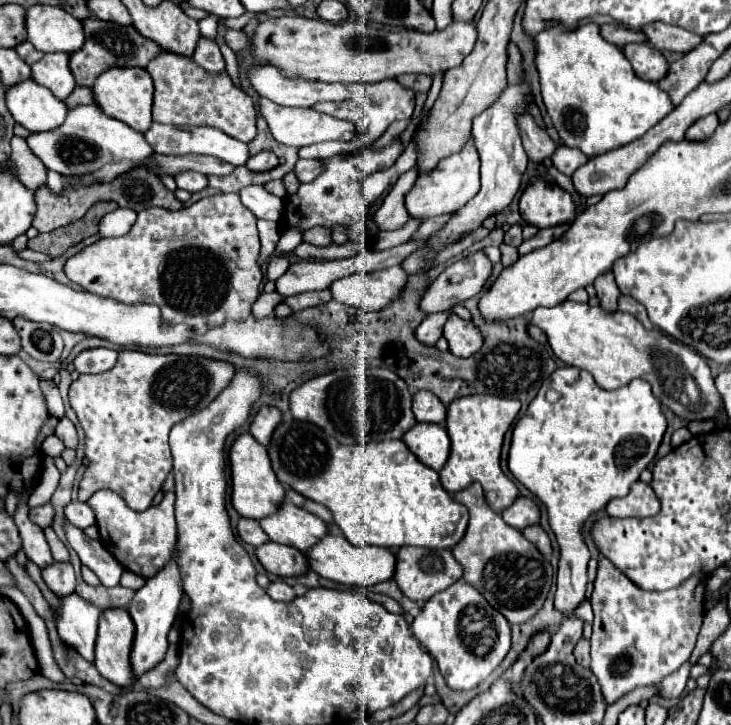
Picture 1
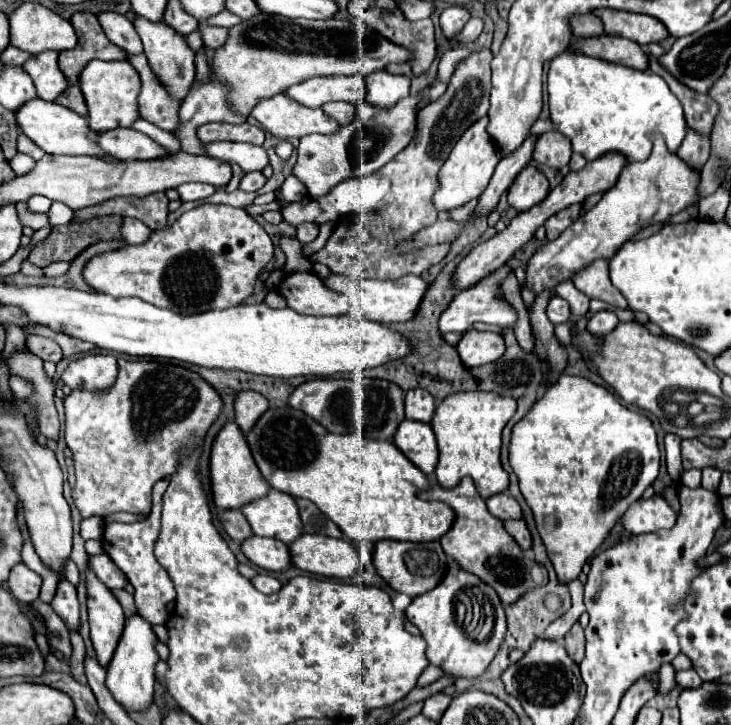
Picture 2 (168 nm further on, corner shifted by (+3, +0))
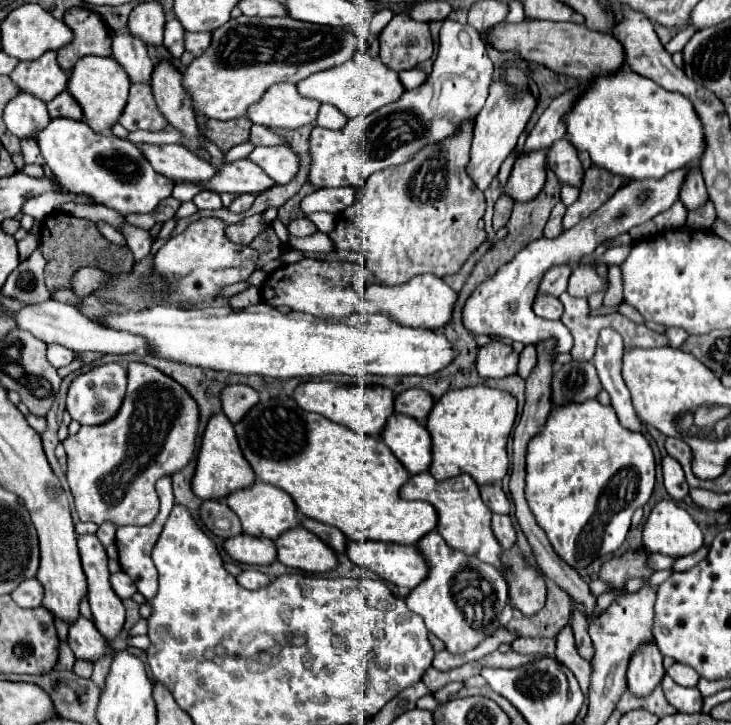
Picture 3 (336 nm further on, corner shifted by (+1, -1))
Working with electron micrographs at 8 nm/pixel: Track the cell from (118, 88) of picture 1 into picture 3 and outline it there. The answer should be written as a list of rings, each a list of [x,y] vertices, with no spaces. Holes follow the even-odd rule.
[[[83,56],[71,70],[71,78],[67,82],[67,92],[77,100],[83,110],[83,120],[95,132],[109,132],[111,126],[119,120],[129,96],[129,78],[125,70],[113,58],[99,58],[99,56]]]

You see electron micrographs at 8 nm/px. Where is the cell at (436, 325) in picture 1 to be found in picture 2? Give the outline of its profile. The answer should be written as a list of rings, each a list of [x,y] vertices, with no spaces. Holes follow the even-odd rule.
[[[505,265],[505,267],[501,267],[499,271],[495,271],[493,275],[481,279],[475,287],[457,293],[455,299],[451,301],[451,305],[449,305],[449,307],[441,313],[441,317],[439,317],[439,331],[441,331],[441,335],[445,335],[445,333],[449,333],[449,331],[463,333],[463,331],[467,331],[475,321],[483,321],[483,323],[499,325],[499,327],[513,327],[513,323],[515,323],[515,319],[517,319],[515,309],[513,309],[509,303],[497,299],[497,289],[499,289],[499,285],[501,285],[501,279],[509,273],[509,269],[511,269],[511,267]]]

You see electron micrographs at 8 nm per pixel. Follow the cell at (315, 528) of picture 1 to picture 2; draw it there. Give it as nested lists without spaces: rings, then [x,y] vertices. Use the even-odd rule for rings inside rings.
[[[271,489],[267,497],[241,507],[241,511],[259,537],[275,537],[291,545],[303,533],[295,499],[283,491]]]

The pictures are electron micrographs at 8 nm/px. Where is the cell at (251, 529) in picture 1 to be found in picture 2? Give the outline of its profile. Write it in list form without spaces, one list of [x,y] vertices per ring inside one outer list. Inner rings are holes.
[[[239,509],[221,511],[221,513],[219,513],[219,519],[221,519],[227,535],[229,535],[233,541],[243,543],[243,539],[253,537],[253,531],[251,531],[251,527],[249,527],[249,521],[245,519],[245,515],[241,515]]]

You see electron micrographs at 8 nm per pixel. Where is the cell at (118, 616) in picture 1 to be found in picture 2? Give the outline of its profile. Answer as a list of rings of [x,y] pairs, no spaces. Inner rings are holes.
[[[87,571],[87,593],[89,593],[87,607],[89,607],[91,641],[99,665],[107,667],[121,639],[125,615],[115,595],[93,575],[93,571]]]

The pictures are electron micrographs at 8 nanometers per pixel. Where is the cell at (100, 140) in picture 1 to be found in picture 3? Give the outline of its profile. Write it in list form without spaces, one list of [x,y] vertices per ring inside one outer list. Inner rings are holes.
[[[181,144],[171,146],[141,146],[147,160],[153,164],[155,172],[175,180],[175,182],[191,182],[191,184],[203,184],[205,180],[211,180],[219,172],[211,162],[201,160]]]

